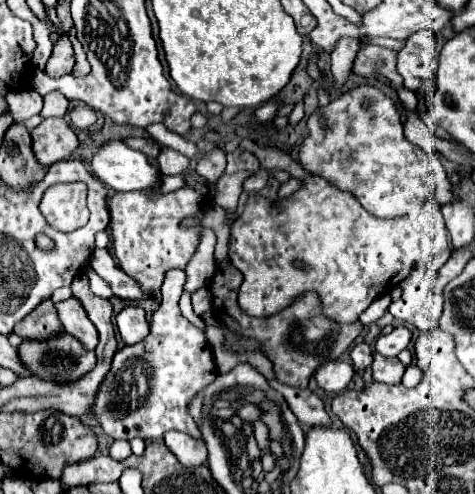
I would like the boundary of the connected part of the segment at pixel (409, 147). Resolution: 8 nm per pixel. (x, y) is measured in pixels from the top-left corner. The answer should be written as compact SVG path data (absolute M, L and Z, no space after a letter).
M368 83L358 85L334 97L328 105L324 107L318 105L314 113L308 117L306 129L308 129L308 135L300 143L298 165L308 173L326 179L340 191L352 193L368 213L380 219L417 217L419 214L417 211L428 199L428 195L436 191L436 187L440 189L440 185L442 187L446 185L444 189L448 189L448 177L438 157L434 153L428 155L422 147L410 143L404 137L404 127L402 127L396 101L376 85L368 85Z

